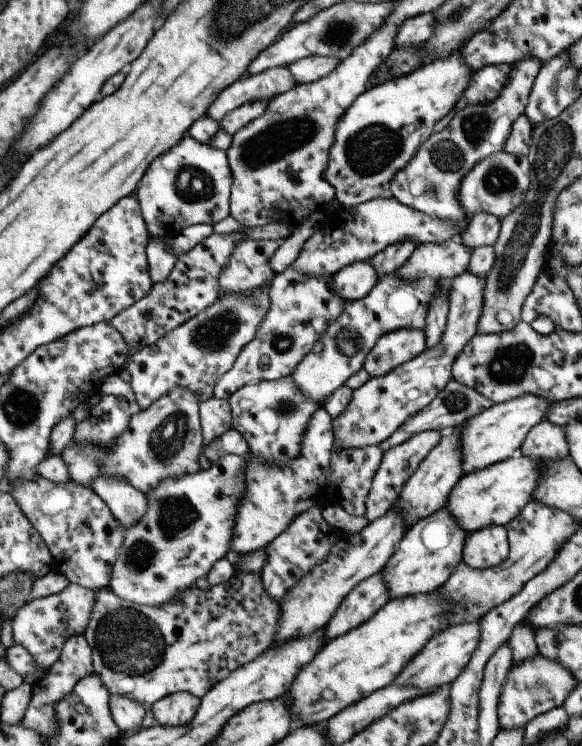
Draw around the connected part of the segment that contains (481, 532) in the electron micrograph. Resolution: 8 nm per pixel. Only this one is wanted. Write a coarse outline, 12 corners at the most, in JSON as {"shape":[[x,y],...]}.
{"shape":[[491,525],[473,531],[461,560],[488,569],[508,555],[505,529]]}

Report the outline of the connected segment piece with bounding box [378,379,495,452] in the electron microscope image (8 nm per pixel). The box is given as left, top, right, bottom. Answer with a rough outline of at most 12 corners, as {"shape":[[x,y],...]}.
{"shape":[[456,380],[382,440],[385,452],[424,430],[447,431],[495,403]]}

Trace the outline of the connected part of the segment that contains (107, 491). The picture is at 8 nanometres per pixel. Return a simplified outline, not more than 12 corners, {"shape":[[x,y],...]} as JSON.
{"shape":[[99,477],[91,490],[124,529],[145,514],[146,496]]}

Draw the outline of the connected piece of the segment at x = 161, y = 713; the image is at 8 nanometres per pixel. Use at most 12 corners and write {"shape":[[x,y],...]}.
{"shape":[[174,692],[154,702],[154,720],[163,726],[186,725],[199,699]]}

